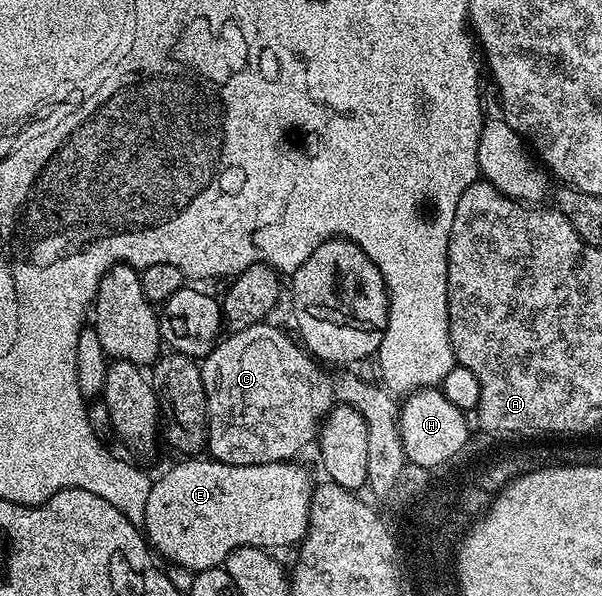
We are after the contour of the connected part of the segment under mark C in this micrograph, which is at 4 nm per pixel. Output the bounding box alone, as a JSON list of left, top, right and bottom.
[200,321,335,466]

